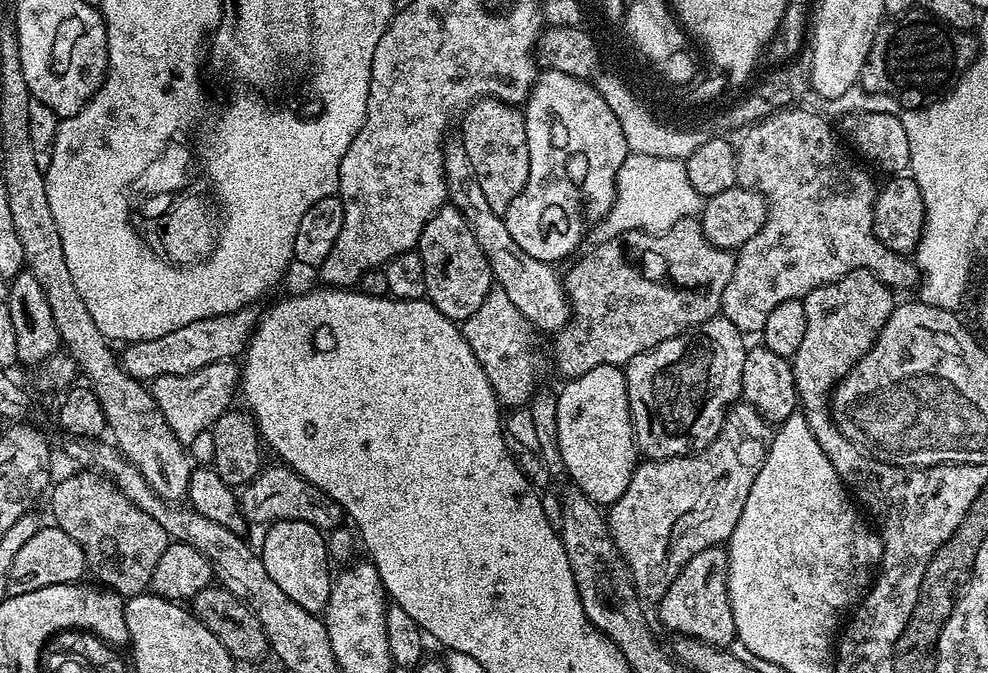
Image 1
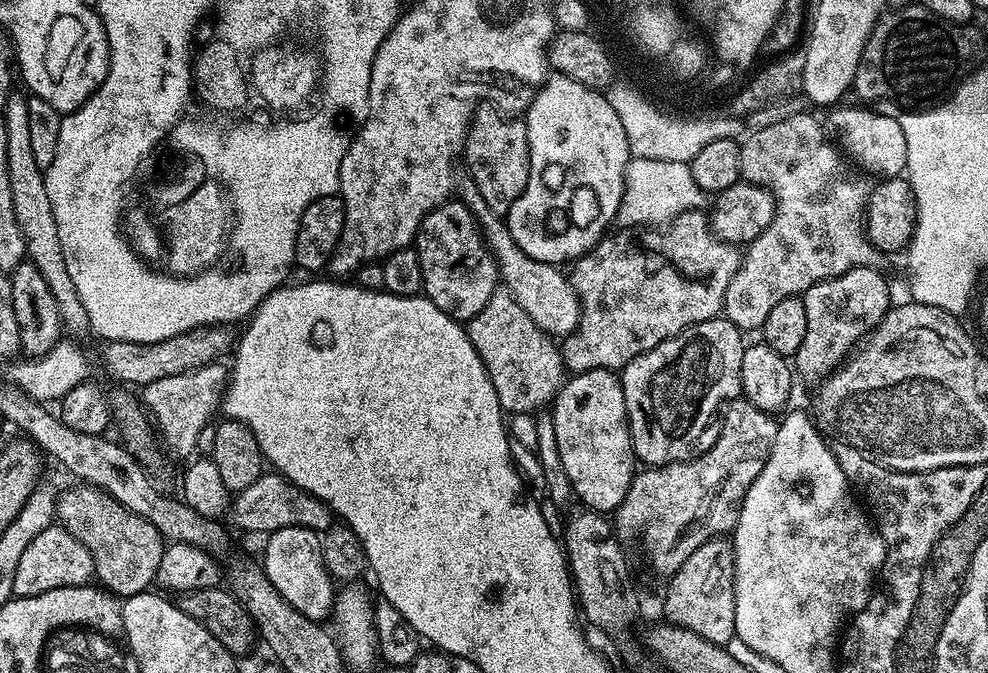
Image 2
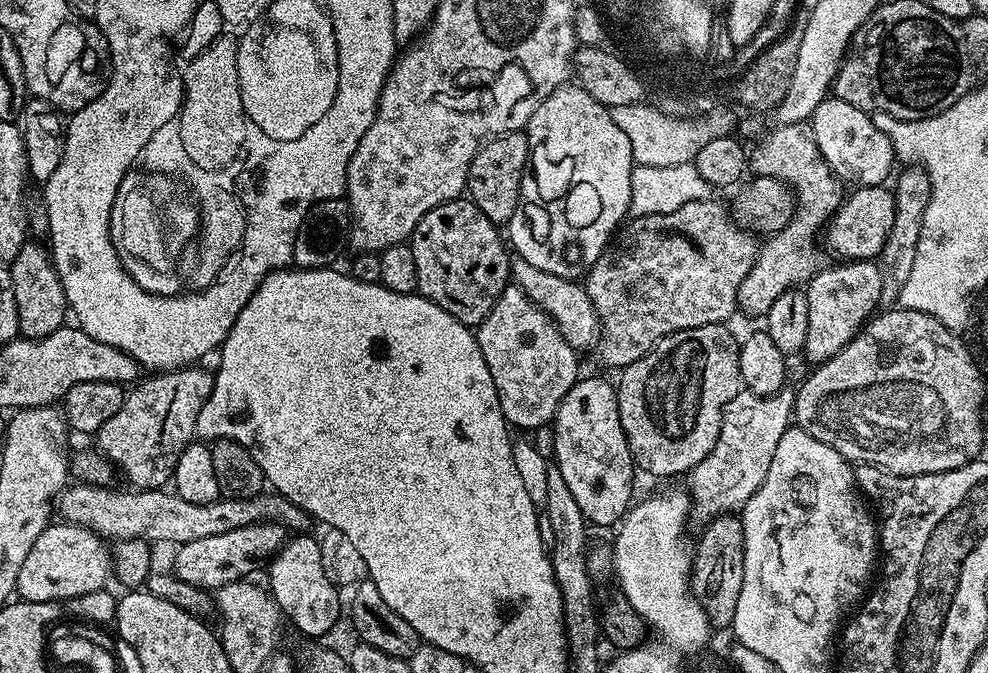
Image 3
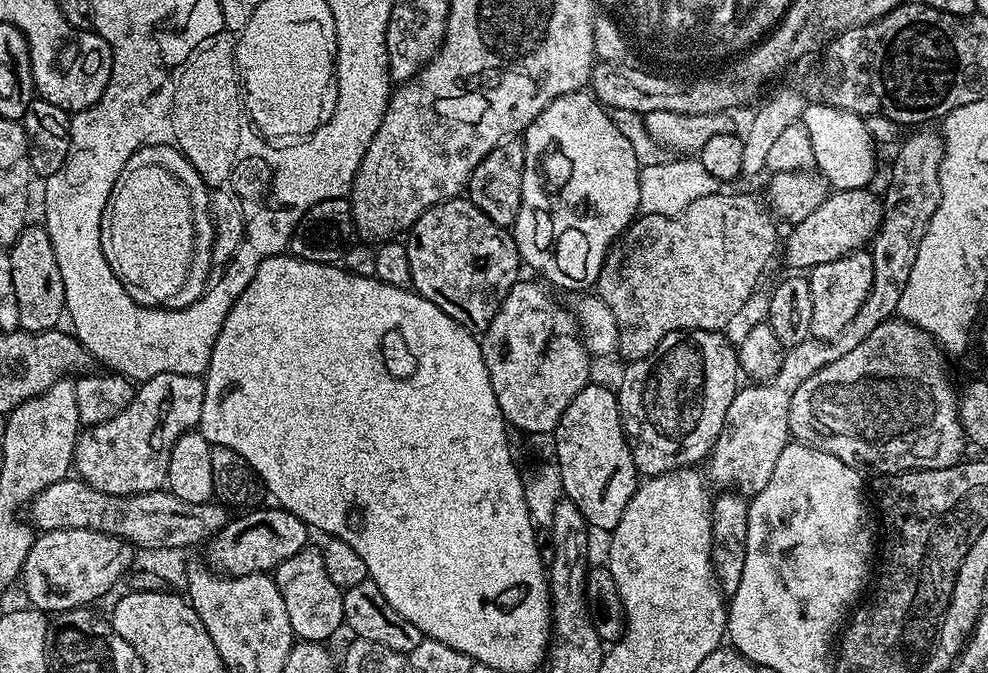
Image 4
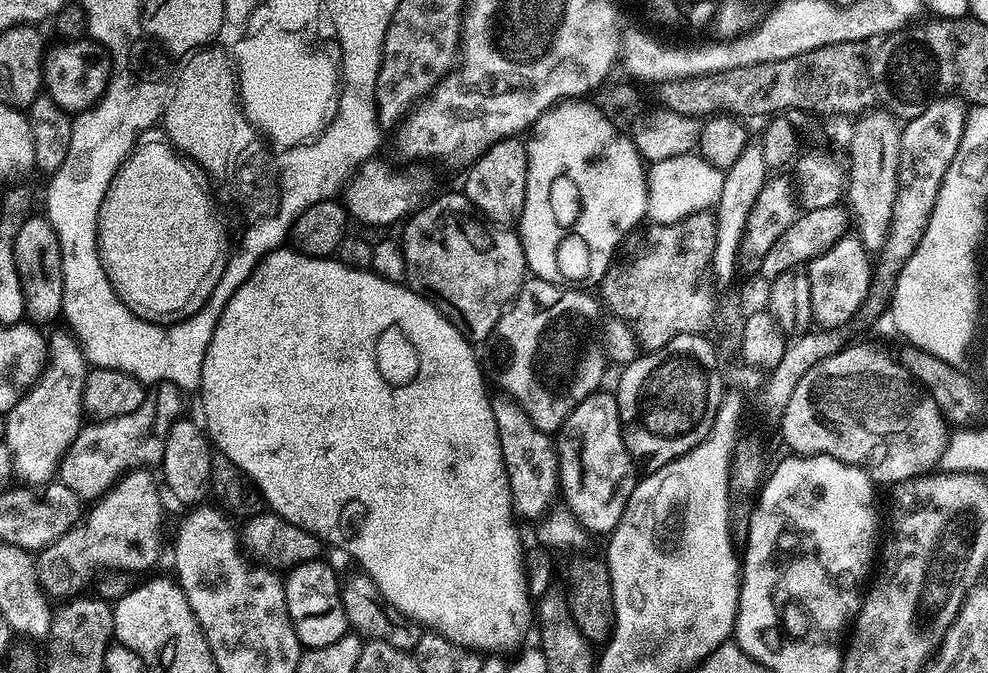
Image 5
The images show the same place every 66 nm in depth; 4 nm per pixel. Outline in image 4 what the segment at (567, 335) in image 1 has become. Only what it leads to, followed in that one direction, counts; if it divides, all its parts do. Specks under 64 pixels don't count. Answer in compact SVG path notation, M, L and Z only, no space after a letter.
M718 190L714 194L706 194L706 198L698 198L698 202L690 202L690 206L686 206L686 210L676 216L663 216L662 214L637 215L636 219L620 233L604 258L604 265L600 271L598 281L598 295L601 300L606 302L606 306L610 306L610 310L614 314L618 333L618 352L621 357L625 356L625 361L631 362L649 356L658 346L658 342L662 342L662 338L666 338L666 334L671 332L691 332L693 328L706 330L707 332L718 332L727 329L727 324L747 306L748 299L751 298L752 291L755 290L756 283L760 280L760 275L767 270L772 255L775 252L777 255L778 252L778 240L776 244L777 221L770 211L769 205L763 199L760 200L755 200L752 196L731 196L730 193L724 192L724 190Z

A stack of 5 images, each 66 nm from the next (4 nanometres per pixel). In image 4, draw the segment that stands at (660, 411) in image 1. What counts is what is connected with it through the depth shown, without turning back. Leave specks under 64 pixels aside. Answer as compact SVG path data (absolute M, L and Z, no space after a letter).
M693 328L691 332L671 332L658 342L658 346L649 356L631 361L627 365L624 377L618 387L620 402L620 420L624 424L624 435L636 458L636 470L641 477L659 476L661 472L670 472L678 468L696 466L711 452L726 410L738 391L738 352L723 331L707 332Z

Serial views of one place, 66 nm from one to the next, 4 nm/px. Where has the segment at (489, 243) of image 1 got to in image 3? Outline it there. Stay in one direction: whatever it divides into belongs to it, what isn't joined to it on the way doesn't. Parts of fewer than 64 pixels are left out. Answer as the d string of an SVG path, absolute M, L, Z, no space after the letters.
M519 258L512 260L510 276L526 296L554 321L562 338L566 338L566 342L570 342L572 348L583 350L591 344L593 347L599 341L600 319L594 310L594 302L590 302L588 289L583 283L567 280L546 270L538 270L538 266L530 266L530 262Z

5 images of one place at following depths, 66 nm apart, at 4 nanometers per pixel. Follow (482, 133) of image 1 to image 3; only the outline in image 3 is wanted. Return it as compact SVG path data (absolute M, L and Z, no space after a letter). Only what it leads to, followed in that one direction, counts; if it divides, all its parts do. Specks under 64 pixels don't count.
M523 131L493 136L480 145L478 154L474 154L474 162L470 162L468 171L466 192L492 224L507 225L508 219L514 214L520 201L520 189L526 184L529 164L528 137Z

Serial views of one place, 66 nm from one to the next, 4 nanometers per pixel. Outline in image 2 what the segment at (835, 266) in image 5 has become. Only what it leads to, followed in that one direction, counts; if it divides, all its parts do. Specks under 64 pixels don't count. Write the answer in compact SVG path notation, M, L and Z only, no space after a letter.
M851 268L849 272L818 282L804 292L806 334L794 357L794 368L799 375L801 372L813 382L831 375L888 313L892 296L883 274L875 272L874 268Z

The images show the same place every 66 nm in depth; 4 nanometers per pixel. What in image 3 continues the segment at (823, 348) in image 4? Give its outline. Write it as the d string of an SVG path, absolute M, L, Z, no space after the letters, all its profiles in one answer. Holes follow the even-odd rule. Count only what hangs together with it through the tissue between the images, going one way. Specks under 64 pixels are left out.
M908 166L905 169L905 172L897 178L896 184L894 183L896 198L894 226L890 226L890 234L878 257L884 274L884 285L880 295L880 303L884 306L892 306L899 301L902 286L906 286L906 278L910 278L910 270L914 268L914 254L918 248L922 218L928 200L932 196L930 178L925 174L924 169L919 166ZM792 386L780 388L772 396L759 396L742 390L737 396L730 398L722 414L720 433L714 442L714 450L710 450L710 454L706 454L706 458L702 458L698 466L686 473L686 491L690 497L690 520L693 525L703 526L714 518L743 509L745 502L758 490L758 486L762 486L770 470L770 462L774 462L774 450L778 450L782 434L786 434L793 423L795 406L796 388Z

